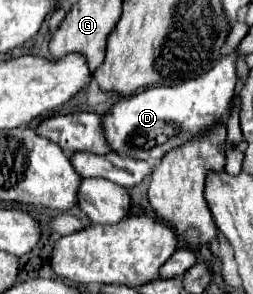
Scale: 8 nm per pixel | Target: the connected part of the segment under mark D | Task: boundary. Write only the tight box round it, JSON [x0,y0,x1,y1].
[102,54,236,160]

